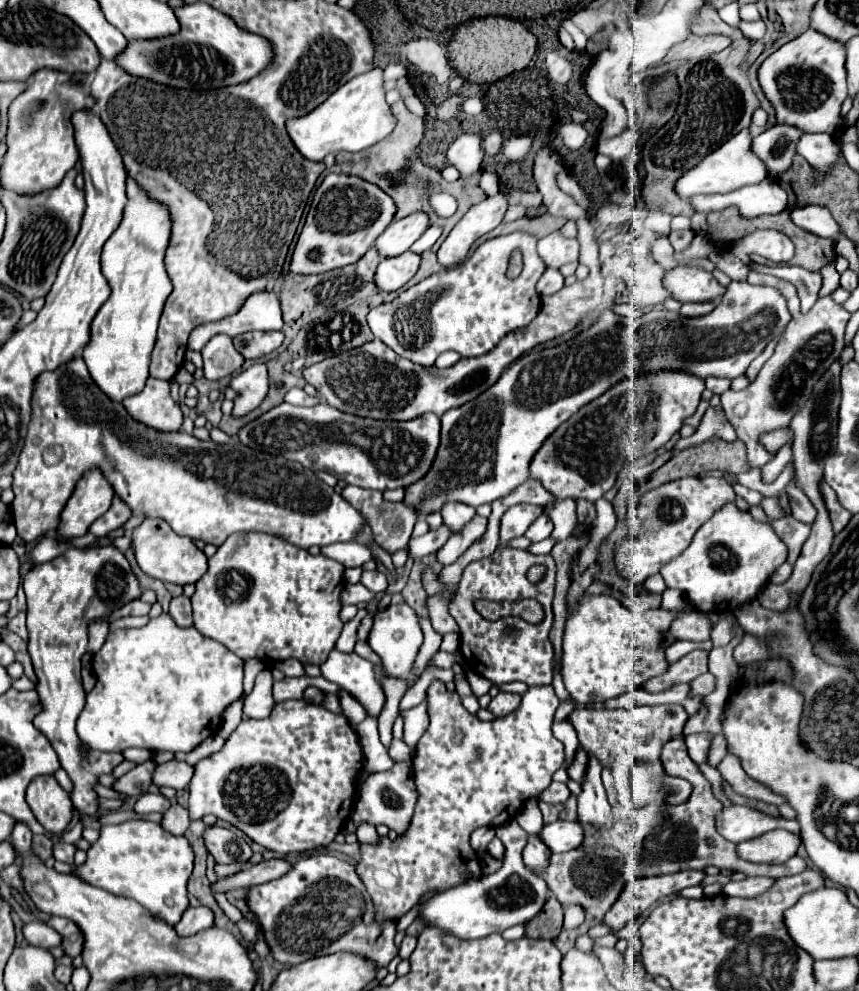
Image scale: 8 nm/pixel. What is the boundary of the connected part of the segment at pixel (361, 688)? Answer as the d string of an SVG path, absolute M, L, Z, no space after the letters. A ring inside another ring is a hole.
M333 650L327 662L321 664L321 672L327 680L335 682L339 688L345 688L349 694L361 700L367 713L378 718L385 696L369 660L357 656L355 652L343 654Z

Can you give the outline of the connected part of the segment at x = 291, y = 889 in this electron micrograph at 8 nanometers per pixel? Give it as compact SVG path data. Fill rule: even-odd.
M331 854L301 858L289 874L249 888L245 902L259 920L273 958L281 964L295 966L315 956L355 952L387 966L399 952L393 940L397 922L375 920L375 904L361 884L355 864Z

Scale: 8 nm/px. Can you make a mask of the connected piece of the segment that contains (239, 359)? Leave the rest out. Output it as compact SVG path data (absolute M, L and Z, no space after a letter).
M227 334L213 336L205 344L201 354L203 354L203 362L205 362L203 368L205 368L207 380L221 380L225 376L231 376L245 362L245 358L235 350L231 336L227 336Z

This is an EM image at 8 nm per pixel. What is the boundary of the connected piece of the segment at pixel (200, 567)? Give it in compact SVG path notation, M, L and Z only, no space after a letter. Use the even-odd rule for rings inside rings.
M145 518L141 522L141 526L137 526L131 532L131 548L133 548L139 568L147 576L163 580L163 582L173 582L173 584L185 586L185 584L197 582L207 572L207 556L193 544L191 538L177 536L165 520Z

